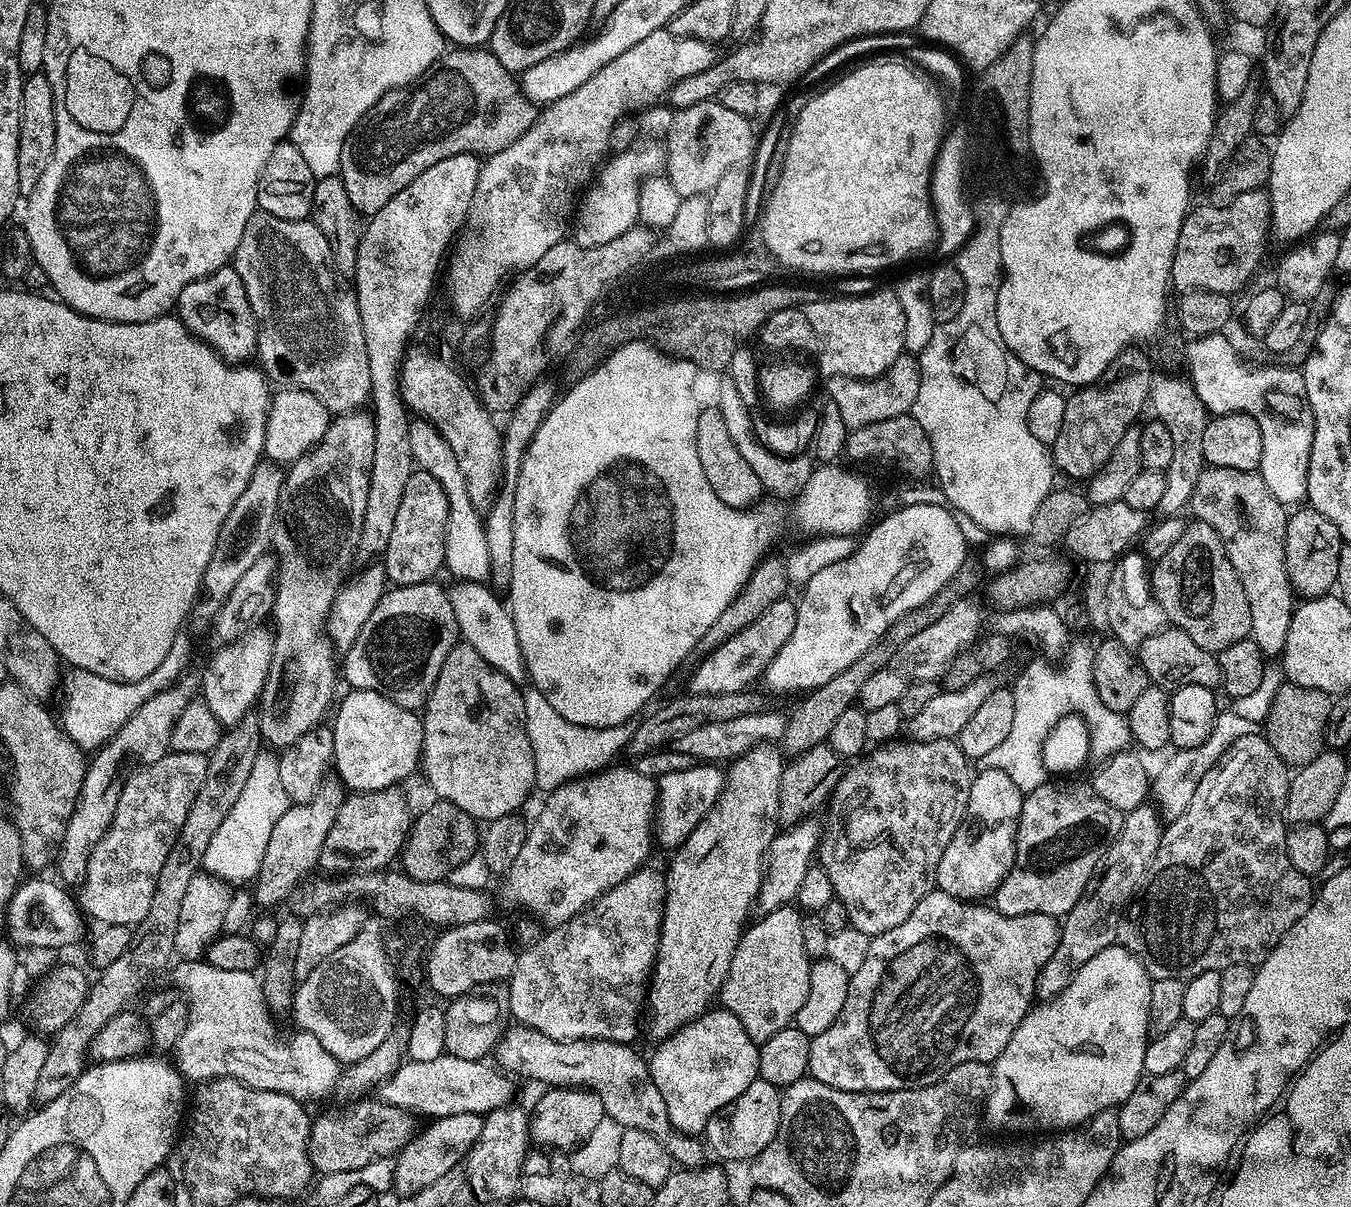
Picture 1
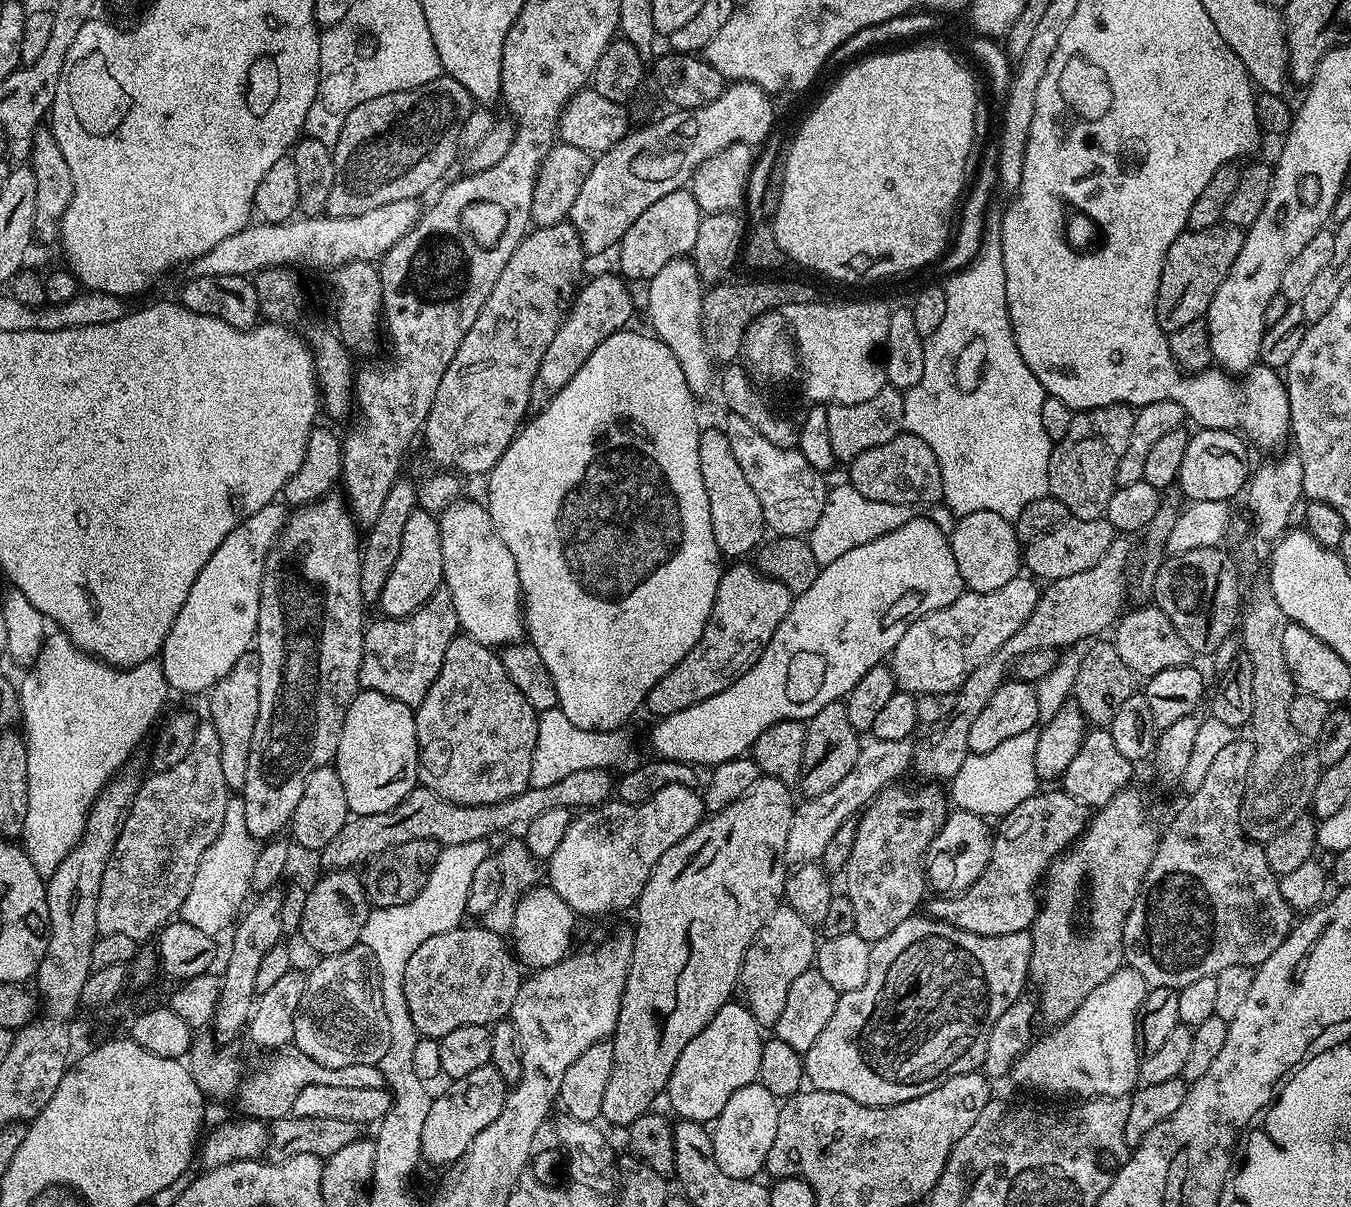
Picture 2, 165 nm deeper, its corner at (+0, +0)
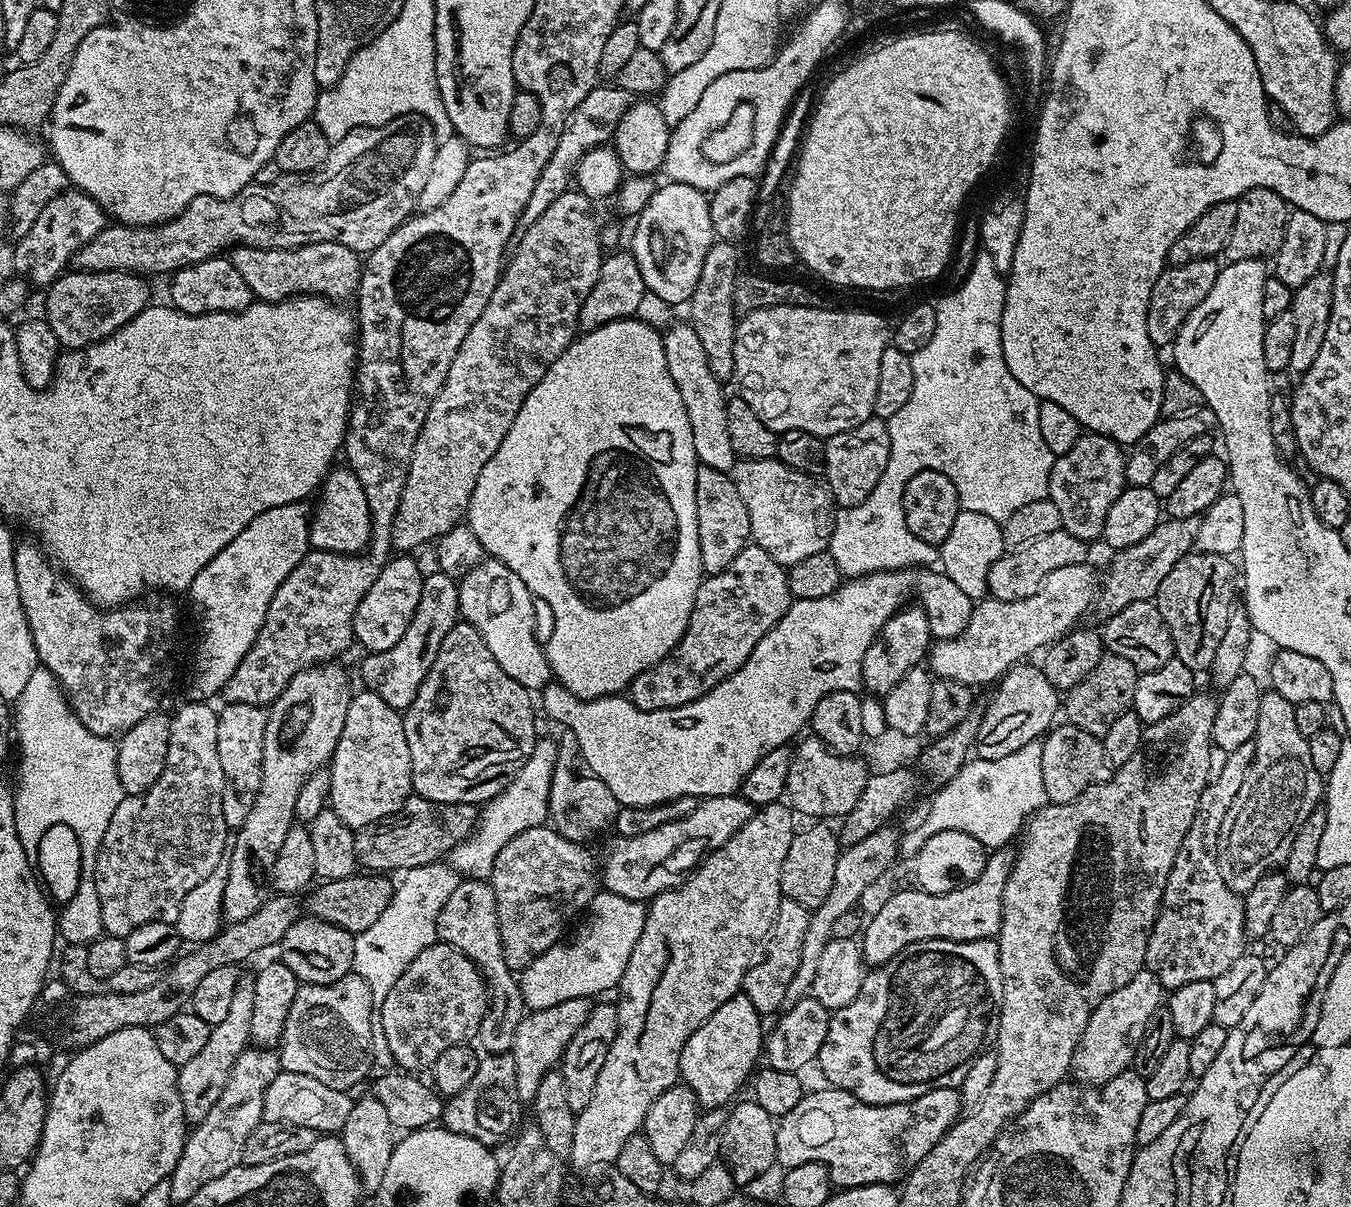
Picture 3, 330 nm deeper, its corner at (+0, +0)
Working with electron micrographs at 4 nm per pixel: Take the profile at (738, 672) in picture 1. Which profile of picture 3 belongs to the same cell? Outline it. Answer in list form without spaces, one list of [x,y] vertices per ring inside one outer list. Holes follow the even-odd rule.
[[[749,543],[747,548],[726,566],[726,570],[705,575],[700,581],[700,589],[694,598],[694,610],[690,614],[690,622],[682,634],[682,638],[670,650],[666,658],[650,666],[642,674],[638,674],[628,685],[626,692],[638,710],[653,712],[654,710],[670,710],[678,706],[686,706],[698,698],[702,698],[718,682],[730,678],[754,654],[754,646],[762,642],[762,638],[779,622],[782,614],[793,602],[792,591],[788,585],[788,573],[785,565],[774,562],[766,550],[758,545]]]

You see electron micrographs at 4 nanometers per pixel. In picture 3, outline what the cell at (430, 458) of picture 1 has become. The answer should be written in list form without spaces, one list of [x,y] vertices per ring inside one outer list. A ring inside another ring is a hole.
[[[485,558],[459,577],[458,583],[463,623],[474,626],[474,630],[482,634],[482,642],[486,642],[498,666],[502,666],[514,682],[529,690],[543,690],[553,679],[553,674],[545,645],[541,637],[540,640],[536,637],[538,604],[526,582],[522,582],[522,578],[518,578],[518,574],[501,560]]]

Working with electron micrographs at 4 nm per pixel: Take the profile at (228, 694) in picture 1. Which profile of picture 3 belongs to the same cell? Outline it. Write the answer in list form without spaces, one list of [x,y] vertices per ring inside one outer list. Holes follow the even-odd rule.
[[[238,702],[225,703],[218,712],[218,762],[222,762],[222,818],[226,818],[229,829],[240,828],[246,822],[246,814],[250,814],[250,806],[254,806],[258,786],[262,782],[262,746],[266,742],[267,711],[261,705]]]

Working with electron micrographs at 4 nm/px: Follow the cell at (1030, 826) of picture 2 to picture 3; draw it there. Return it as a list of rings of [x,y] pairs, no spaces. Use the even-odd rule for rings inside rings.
[[[1005,846],[988,852],[988,861],[978,874],[968,884],[950,890],[946,894],[930,894],[920,891],[919,887],[911,886],[905,892],[896,892],[870,919],[862,929],[860,949],[864,952],[864,963],[868,966],[879,966],[894,958],[906,946],[917,944],[923,940],[991,940],[1000,935],[1002,926],[1002,890],[1006,890],[1006,878],[1012,873],[1014,852]]]

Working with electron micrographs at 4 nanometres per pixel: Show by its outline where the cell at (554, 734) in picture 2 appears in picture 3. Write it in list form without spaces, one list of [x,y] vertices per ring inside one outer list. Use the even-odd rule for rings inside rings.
[[[537,739],[534,750],[530,750],[530,758],[526,758],[518,774],[514,774],[510,786],[506,786],[506,790],[502,790],[479,809],[476,829],[462,843],[454,846],[454,850],[446,857],[447,863],[451,864],[461,877],[488,880],[492,875],[492,867],[502,857],[502,846],[506,846],[510,838],[518,838],[522,830],[539,828],[549,819],[548,799],[557,755],[558,749],[554,741]]]

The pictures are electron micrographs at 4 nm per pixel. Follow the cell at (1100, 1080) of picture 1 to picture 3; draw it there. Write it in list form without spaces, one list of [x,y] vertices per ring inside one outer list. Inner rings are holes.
[[[1147,970],[1134,974],[1134,978],[1130,978],[1122,990],[1114,990],[1102,998],[1094,1014],[1090,1014],[1090,1022],[1080,1037],[1080,1045],[1072,1059],[1071,1075],[1085,1085],[1099,1086],[1129,1071],[1136,1056],[1136,1047],[1144,1036],[1146,1022],[1150,1022],[1150,1014],[1154,1014],[1161,1004],[1162,989],[1158,978]]]

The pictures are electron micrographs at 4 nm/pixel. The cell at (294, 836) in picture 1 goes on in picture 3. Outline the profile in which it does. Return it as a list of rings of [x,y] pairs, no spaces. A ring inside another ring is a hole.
[[[241,975],[238,986],[234,990],[234,999],[230,1002],[230,1011],[222,1017],[222,1022],[212,1025],[210,1038],[202,1045],[199,1054],[194,1054],[190,1062],[179,1065],[176,1081],[178,1094],[182,1102],[184,1119],[189,1125],[199,1124],[206,1114],[210,1114],[210,1106],[218,1102],[222,1089],[226,1086],[226,1078],[230,1078],[230,1070],[234,1070],[234,1062],[249,1047],[250,1018],[254,1015],[254,979],[251,975]]]

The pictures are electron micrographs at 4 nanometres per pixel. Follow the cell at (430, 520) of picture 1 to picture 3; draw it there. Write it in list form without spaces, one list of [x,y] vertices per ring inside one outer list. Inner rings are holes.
[[[400,554],[389,559],[382,574],[378,574],[378,582],[374,582],[366,598],[358,602],[358,610],[352,619],[352,635],[355,643],[364,647],[365,653],[390,650],[390,646],[394,646],[398,638],[406,634],[406,626],[410,626],[418,610],[425,573],[420,572],[419,566],[411,560],[412,558],[411,555]]]

